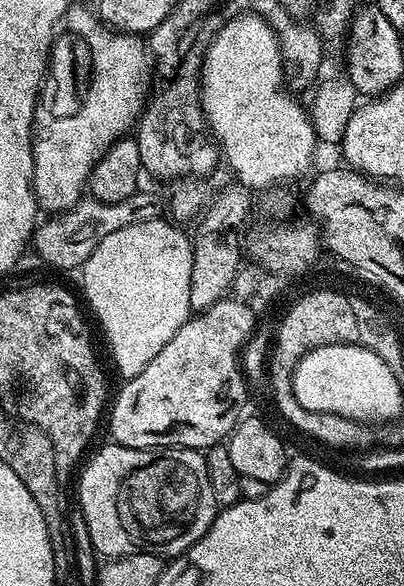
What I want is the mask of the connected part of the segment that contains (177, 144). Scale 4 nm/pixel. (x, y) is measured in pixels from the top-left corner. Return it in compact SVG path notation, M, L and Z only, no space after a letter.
M177 68L177 76L173 80L160 80L156 75L151 80L151 91L141 118L135 128L135 139L139 146L139 158L142 169L164 182L183 180L186 178L205 178L209 171L219 164L219 149L211 139L211 133L205 123L205 115L201 113L201 78L193 80L193 68Z

